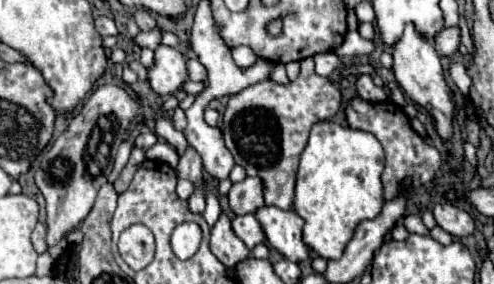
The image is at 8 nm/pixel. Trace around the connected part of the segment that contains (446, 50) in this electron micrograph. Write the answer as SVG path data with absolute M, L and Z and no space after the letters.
M453 26L453 28L445 28L439 38L435 38L435 50L439 56L447 56L447 58L453 58L457 54L457 48L461 44L461 32L459 32L459 26Z

